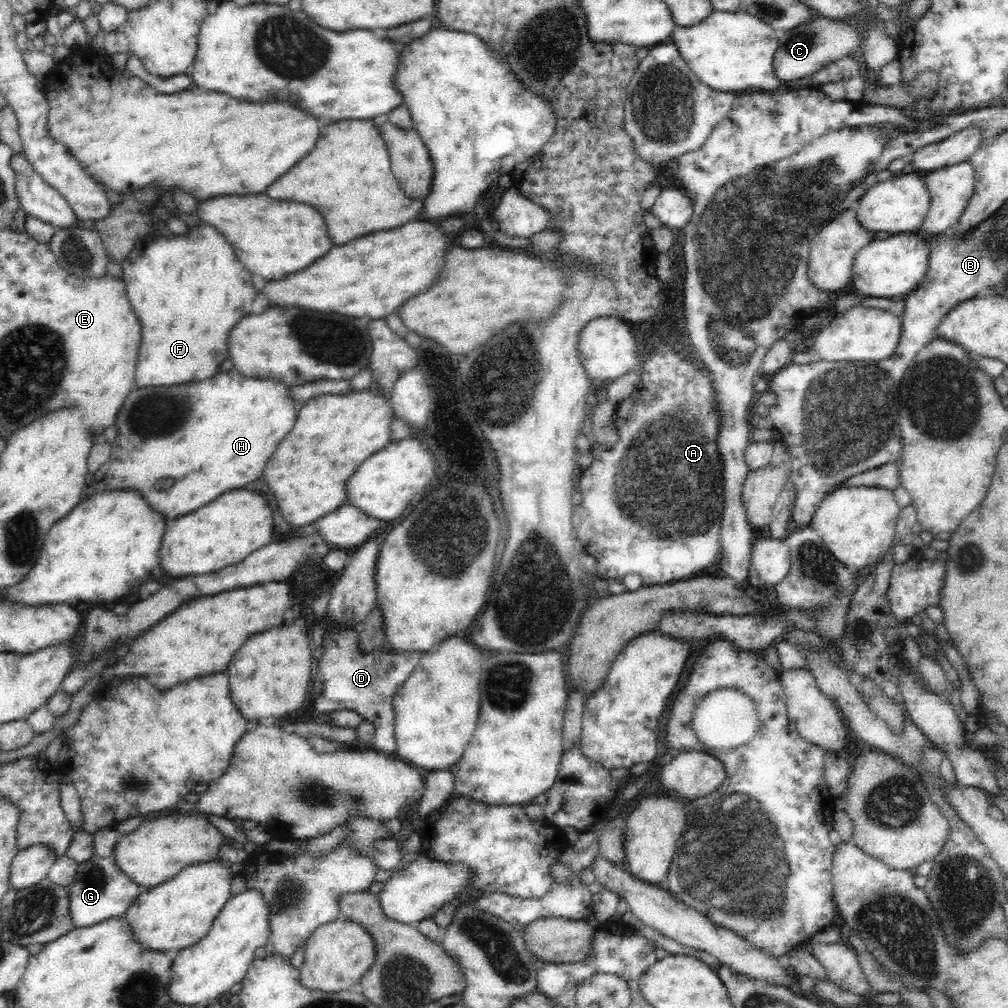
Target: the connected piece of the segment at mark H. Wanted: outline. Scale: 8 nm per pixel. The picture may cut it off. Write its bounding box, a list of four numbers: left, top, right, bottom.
[87,368,296,519]

